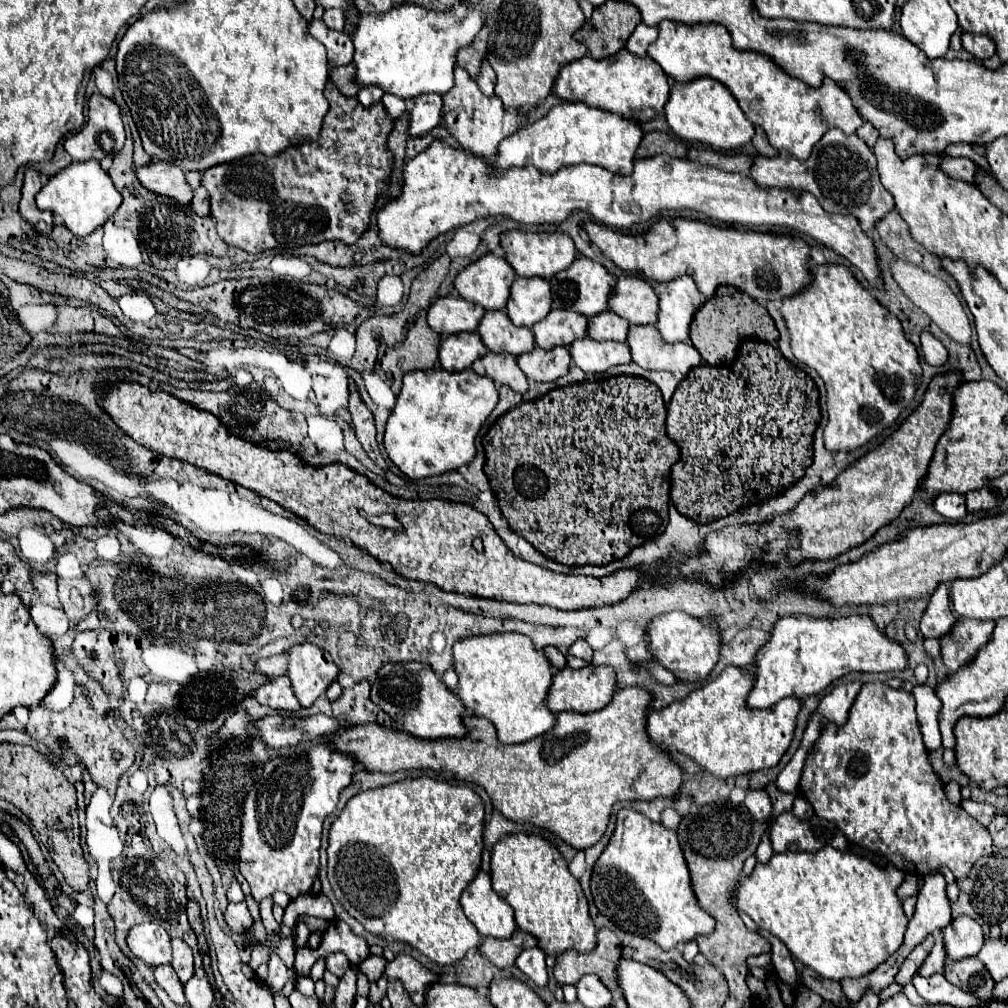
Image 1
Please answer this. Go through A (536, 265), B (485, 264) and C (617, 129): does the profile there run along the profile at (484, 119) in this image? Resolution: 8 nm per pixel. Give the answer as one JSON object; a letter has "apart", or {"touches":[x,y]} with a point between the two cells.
{"A":"apart","B":"apart","C":{"touches":[504,138]}}

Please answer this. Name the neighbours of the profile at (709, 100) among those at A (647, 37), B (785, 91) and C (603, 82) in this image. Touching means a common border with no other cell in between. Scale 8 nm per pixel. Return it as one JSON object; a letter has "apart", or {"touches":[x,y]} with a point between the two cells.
{"A":"apart","B":{"touches":[726,87]},"C":{"touches":[667,99]}}

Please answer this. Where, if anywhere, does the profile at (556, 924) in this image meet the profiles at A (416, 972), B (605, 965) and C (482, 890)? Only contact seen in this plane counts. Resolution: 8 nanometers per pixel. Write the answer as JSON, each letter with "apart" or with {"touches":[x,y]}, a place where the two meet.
{"A":"apart","B":{"touches":[579,951]},"C":{"touches":[504,900]}}

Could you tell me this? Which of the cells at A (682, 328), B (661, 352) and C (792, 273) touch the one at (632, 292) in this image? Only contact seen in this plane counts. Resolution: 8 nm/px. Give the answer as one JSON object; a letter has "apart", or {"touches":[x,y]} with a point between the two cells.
{"A":{"touches":[658,304]},"B":{"touches":[642,324]},"C":{"touches":[641,276]}}

